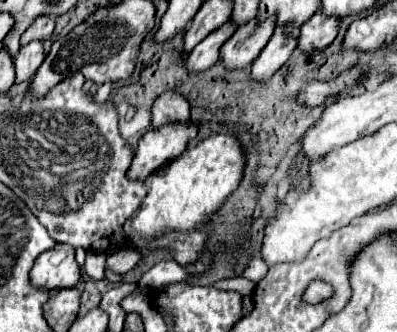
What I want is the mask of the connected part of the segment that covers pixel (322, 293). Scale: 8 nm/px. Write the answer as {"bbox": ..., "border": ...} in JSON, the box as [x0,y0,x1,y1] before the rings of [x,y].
{"bbox":[302,281,332,305],"border":[[[312,281],[306,289],[304,289],[304,295],[302,295],[302,301],[304,303],[310,303],[310,305],[318,305],[322,303],[324,299],[330,299],[332,297],[332,285],[326,283],[326,281]]]}

